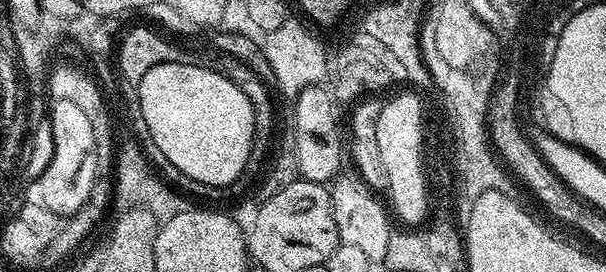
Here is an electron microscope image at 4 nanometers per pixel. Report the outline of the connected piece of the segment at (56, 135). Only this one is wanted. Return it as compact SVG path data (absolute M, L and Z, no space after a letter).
M57 100L49 107L48 118L53 138L52 155L46 171L39 173L33 183L34 194L46 198L49 208L57 211L74 210L90 199L94 183L99 181L98 145L92 132L92 123L84 111L72 104L72 100Z

